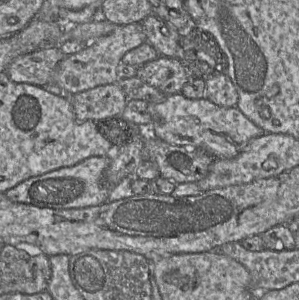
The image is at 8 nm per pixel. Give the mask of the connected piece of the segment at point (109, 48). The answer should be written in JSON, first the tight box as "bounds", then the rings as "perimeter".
{"bounds":[52,23,146,95],"perimeter":[[[141,23],[118,25],[110,34],[88,43],[79,52],[66,56],[58,65],[52,83],[73,95],[97,86],[116,83],[117,67],[124,54],[145,41],[146,35]]]}

